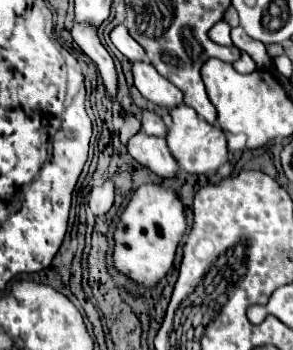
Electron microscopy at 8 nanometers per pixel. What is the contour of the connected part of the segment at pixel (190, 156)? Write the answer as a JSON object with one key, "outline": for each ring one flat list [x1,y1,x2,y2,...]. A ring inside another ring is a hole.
{"outline":[[178,105,170,111,172,125,168,127,168,147,178,165,192,175,202,175,202,173,214,173,218,171,226,161,228,161,228,149,226,149,226,137,220,127,214,127,206,123,204,119,198,117,198,113,188,107,188,105]]}

